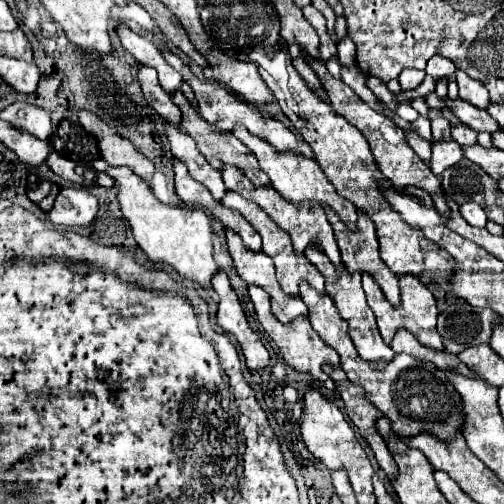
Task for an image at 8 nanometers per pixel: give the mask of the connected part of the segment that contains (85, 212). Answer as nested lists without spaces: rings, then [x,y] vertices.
[[[66,187],[58,193],[48,217],[54,225],[90,225],[98,213],[96,197],[84,187]]]

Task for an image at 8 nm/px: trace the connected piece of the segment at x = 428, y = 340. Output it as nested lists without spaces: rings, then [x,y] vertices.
[[[362,273],[364,281],[362,281],[362,287],[366,291],[366,297],[368,297],[368,305],[372,307],[374,315],[376,315],[376,325],[378,325],[378,331],[382,335],[382,339],[386,343],[392,341],[392,333],[398,331],[398,327],[404,327],[408,329],[416,339],[420,339],[420,343],[424,343],[426,347],[432,347],[432,349],[444,349],[442,347],[442,339],[436,331],[436,317],[438,317],[438,309],[436,309],[436,299],[432,295],[432,291],[416,277],[416,275],[404,275],[400,277],[400,307],[394,307],[388,303],[388,299],[384,299],[384,293],[380,291],[380,287],[376,285],[376,281],[368,275],[368,273]]]

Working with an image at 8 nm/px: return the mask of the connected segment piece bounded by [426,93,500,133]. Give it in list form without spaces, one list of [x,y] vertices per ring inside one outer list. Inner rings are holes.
[[[436,93],[428,95],[426,97],[426,103],[428,107],[438,107],[438,109],[450,109],[464,125],[472,127],[474,131],[488,131],[488,133],[494,133],[494,131],[500,131],[498,123],[482,109],[474,107],[472,103],[456,97],[456,99],[450,99],[450,97],[438,97]]]

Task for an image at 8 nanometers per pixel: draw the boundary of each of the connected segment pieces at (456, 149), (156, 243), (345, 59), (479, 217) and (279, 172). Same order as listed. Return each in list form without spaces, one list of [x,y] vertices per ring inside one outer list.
[[[432,141],[430,169],[434,175],[442,175],[444,169],[456,165],[464,157],[462,147],[456,141]]]
[[[106,167],[106,173],[118,185],[118,203],[128,219],[134,239],[148,259],[154,263],[172,265],[182,277],[202,283],[210,289],[210,279],[218,271],[218,265],[212,257],[212,227],[204,211],[190,209],[186,205],[164,205],[154,197],[144,179],[136,177],[130,167]]]
[[[344,37],[344,41],[338,43],[338,61],[346,67],[354,65],[354,57],[356,57],[356,45],[352,43],[352,39]]]
[[[468,201],[468,203],[460,205],[460,213],[462,213],[462,217],[464,217],[472,227],[486,227],[488,217],[486,217],[484,207],[480,207],[478,203]]]
[[[234,127],[232,133],[234,133],[234,137],[238,137],[238,139],[258,157],[258,163],[260,163],[262,171],[270,177],[272,187],[274,187],[284,199],[288,199],[288,201],[292,201],[292,203],[304,203],[304,201],[312,201],[312,203],[318,203],[318,205],[324,205],[324,203],[326,203],[326,205],[330,205],[330,207],[340,215],[340,219],[342,219],[348,227],[356,229],[356,219],[358,219],[356,207],[354,207],[348,199],[344,199],[344,197],[340,197],[340,195],[336,193],[334,185],[326,179],[326,175],[322,173],[320,165],[318,165],[312,157],[298,155],[298,153],[294,153],[294,151],[276,151],[270,143],[264,143],[264,139],[256,137],[256,135],[250,135],[246,127]]]

